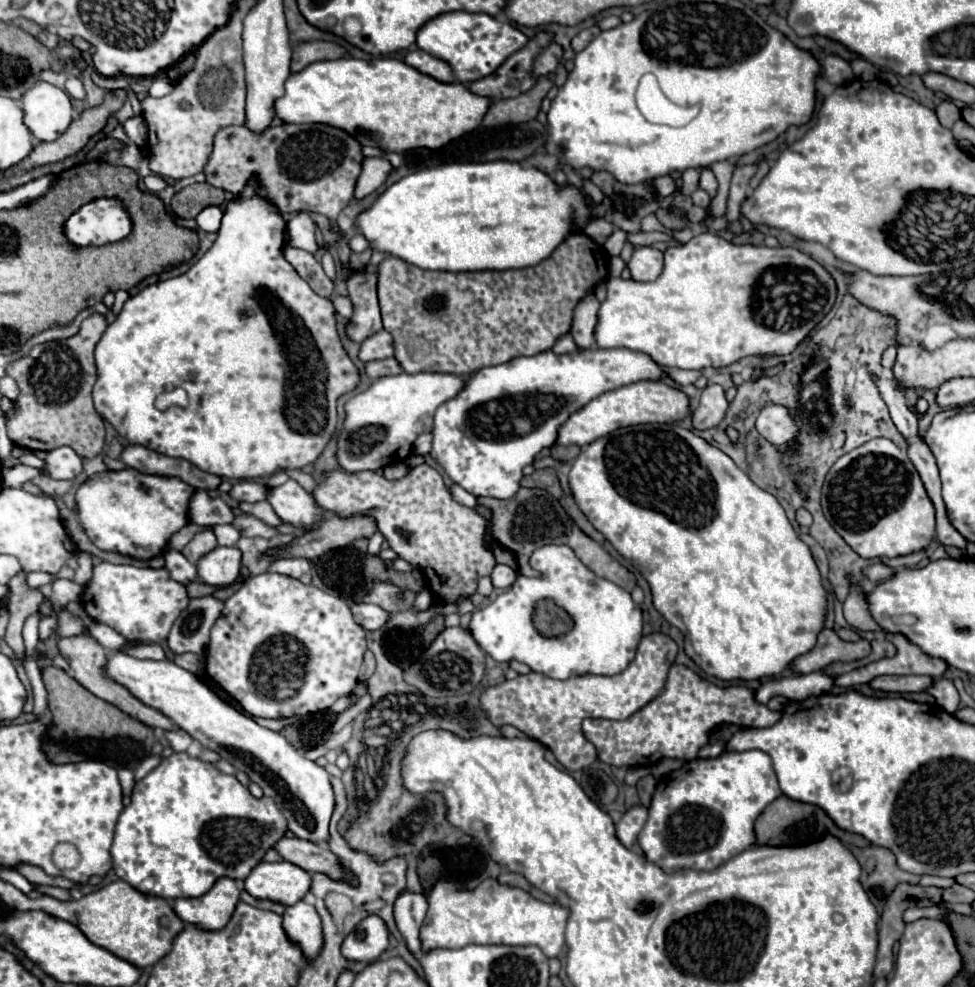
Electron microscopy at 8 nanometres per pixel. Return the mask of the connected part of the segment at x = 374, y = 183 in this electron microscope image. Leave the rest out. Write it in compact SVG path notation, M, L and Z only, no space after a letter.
M366 158L362 162L362 174L356 184L356 198L364 198L370 192L374 192L378 186L384 184L388 172L390 172L390 162L386 158Z

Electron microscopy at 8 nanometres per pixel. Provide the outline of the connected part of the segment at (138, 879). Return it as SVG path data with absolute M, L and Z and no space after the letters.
M178 752L162 760L144 780L134 786L132 802L118 818L110 854L118 878L126 880L142 894L160 896L166 900L198 898L206 894L222 876L244 880L248 872L262 862L264 852L272 848L272 844L276 844L286 830L286 820L272 800L266 796L254 798L234 776L222 774L212 764L190 758L186 752Z

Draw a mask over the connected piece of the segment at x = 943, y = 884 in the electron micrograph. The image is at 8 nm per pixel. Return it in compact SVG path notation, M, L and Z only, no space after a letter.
M922 876L920 886L938 886L938 888L948 888L952 886L952 878L940 878L940 876Z

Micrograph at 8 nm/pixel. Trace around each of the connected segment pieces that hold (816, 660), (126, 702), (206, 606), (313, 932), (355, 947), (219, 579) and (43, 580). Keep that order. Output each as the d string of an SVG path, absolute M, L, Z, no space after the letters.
M822 628L820 634L818 634L816 646L810 652L794 658L790 668L794 672L804 674L804 672L812 672L812 670L822 670L828 664L838 662L838 660L850 662L854 658L858 660L858 658L864 658L868 654L870 654L870 642L868 640L858 640L856 644L854 642L844 642L836 636L834 630Z
M68 636L68 638L58 638L56 642L60 654L66 658L66 662L70 664L72 676L86 688L90 690L94 696L114 704L116 708L120 708L122 712L126 712L128 716L140 720L142 724L150 726L150 728L162 728L162 730L176 730L176 724L172 724L172 720L168 720L162 712L156 712L154 708L148 708L146 704L140 704L140 700L136 700L126 688L120 688L120 684L112 684L112 680L104 680L104 672L100 672L100 668L104 668L104 656L106 650L92 638L92 636Z
M214 596L192 598L170 630L168 636L170 650L174 654L194 652L198 656L204 656L210 644L210 630L214 622L220 618L222 610L224 602L220 602Z
M304 900L286 906L282 914L282 924L292 942L296 942L302 952L312 958L316 952L320 952L322 940L322 922L314 906L306 904Z
M378 916L364 918L342 942L342 956L352 962L374 962L388 946L388 928Z
M216 546L196 562L196 574L210 586L232 584L240 574L240 550Z
M32 572L26 576L26 584L32 588L32 586L44 586L44 584L50 584L54 580L52 574L44 574L44 572Z

